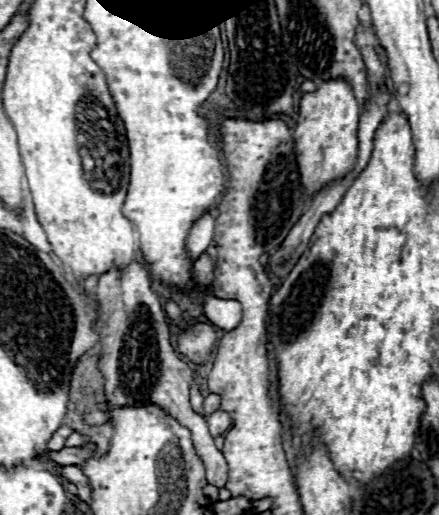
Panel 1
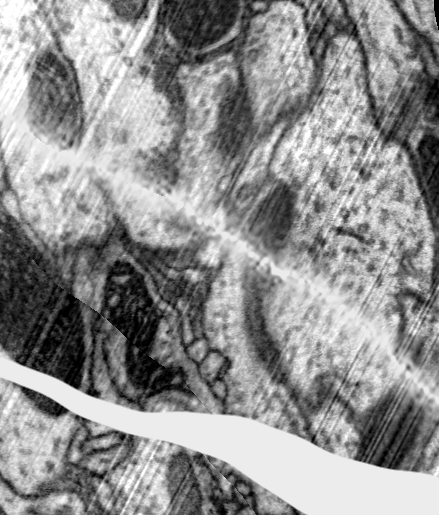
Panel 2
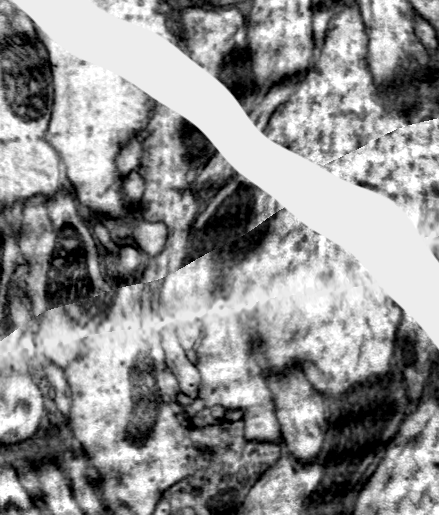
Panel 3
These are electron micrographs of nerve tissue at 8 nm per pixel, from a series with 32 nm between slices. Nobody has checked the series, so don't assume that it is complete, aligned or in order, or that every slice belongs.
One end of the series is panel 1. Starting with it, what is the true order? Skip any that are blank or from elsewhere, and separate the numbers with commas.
1, 3, 2

